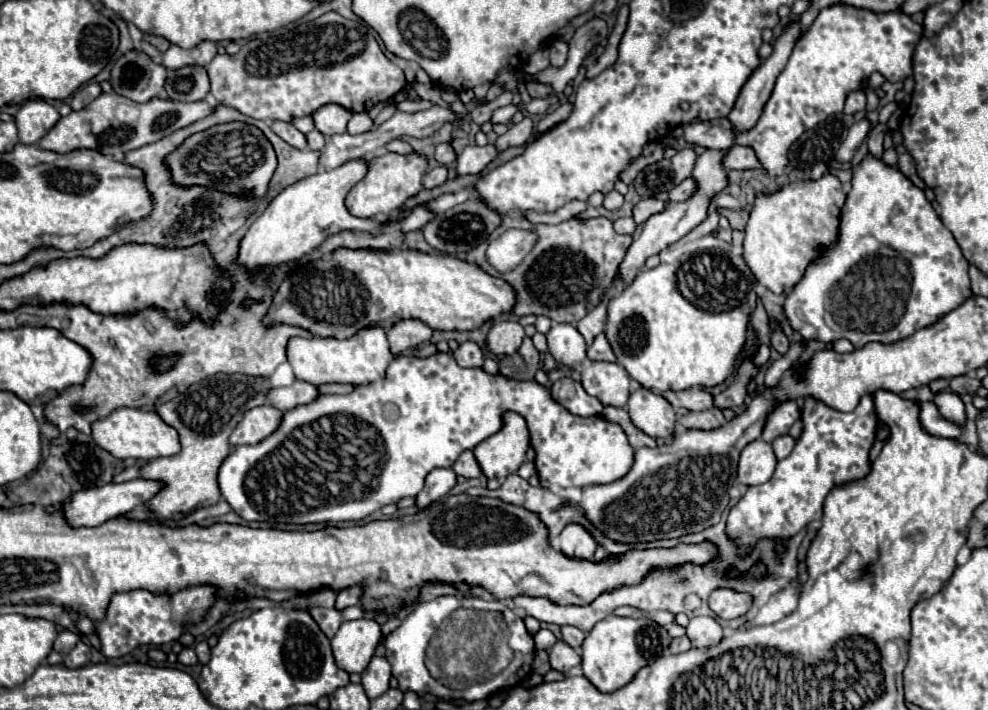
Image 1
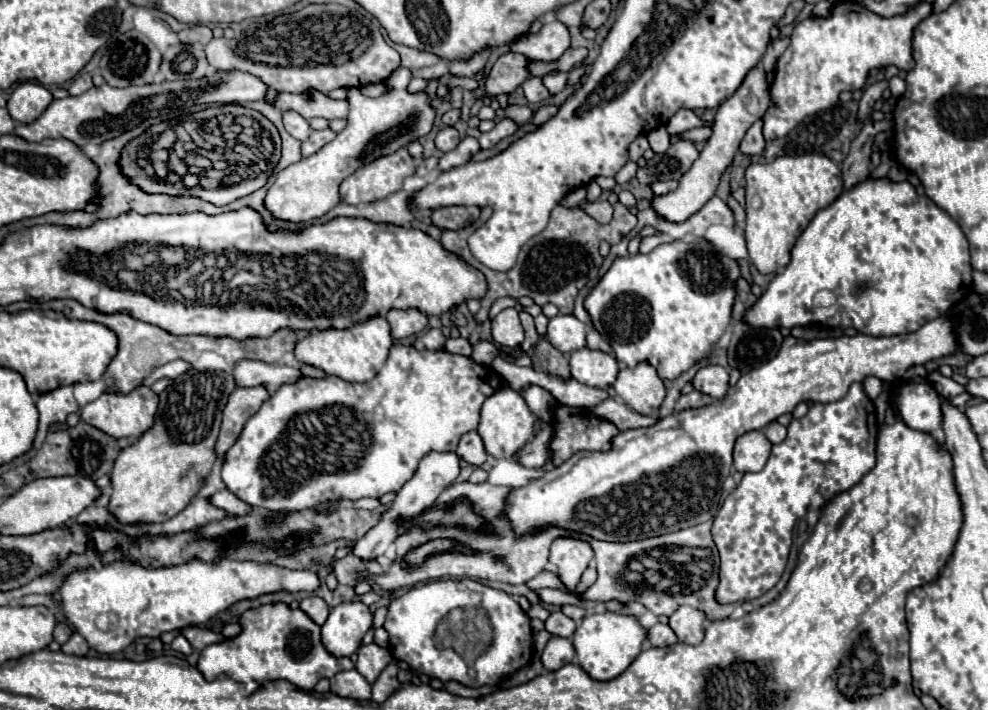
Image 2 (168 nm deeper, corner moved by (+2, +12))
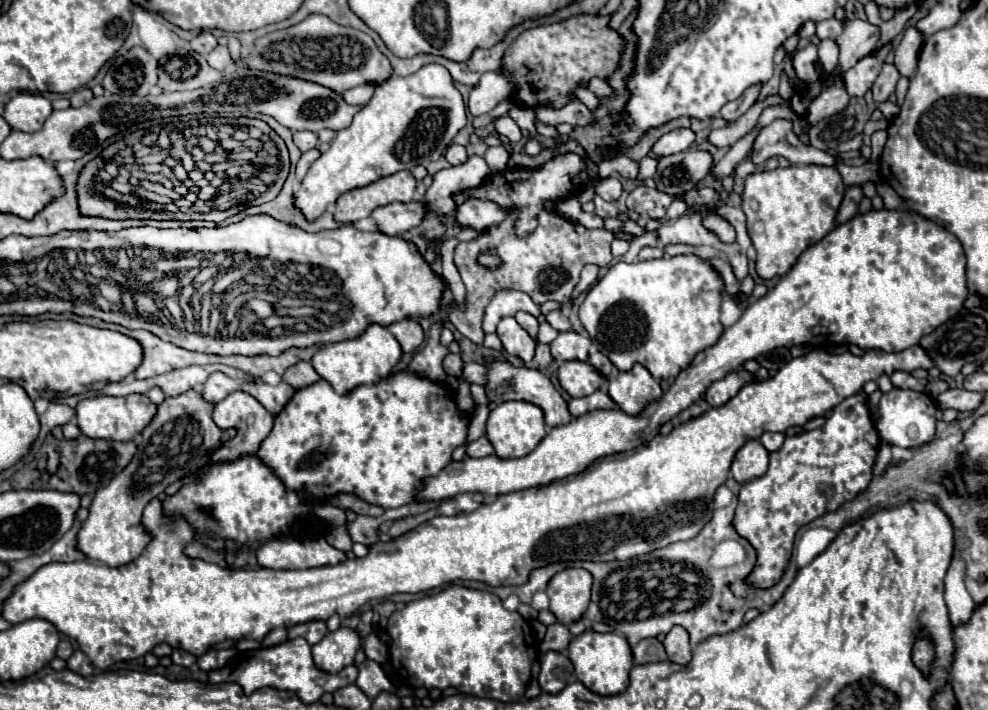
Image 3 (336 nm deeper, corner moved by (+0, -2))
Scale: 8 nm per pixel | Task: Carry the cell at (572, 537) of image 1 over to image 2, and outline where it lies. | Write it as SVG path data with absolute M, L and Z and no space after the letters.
M556 539L550 547L550 563L556 567L558 579L568 591L574 591L588 563L592 561L594 551L586 541L578 539Z

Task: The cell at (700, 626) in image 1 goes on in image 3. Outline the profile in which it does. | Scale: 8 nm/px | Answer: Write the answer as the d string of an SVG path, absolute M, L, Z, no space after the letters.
M676 625L670 629L670 633L664 639L664 647L668 651L668 659L678 663L678 665L688 665L692 659L692 643L690 643L690 633Z

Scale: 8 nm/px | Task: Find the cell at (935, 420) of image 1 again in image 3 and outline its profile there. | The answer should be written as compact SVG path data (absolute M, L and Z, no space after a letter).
M894 387L890 393L884 393L880 399L880 407L878 407L880 419L874 421L880 437L892 445L898 447L920 447L924 443L930 443L936 435L936 413L938 413L938 405L936 401L926 395L926 393L918 393L918 391L906 391L906 389L898 389Z

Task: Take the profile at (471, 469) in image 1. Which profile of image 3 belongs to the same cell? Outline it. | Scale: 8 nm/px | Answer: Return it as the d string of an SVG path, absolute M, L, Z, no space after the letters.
M480 437L480 439L472 441L472 443L468 443L468 447L466 447L466 455L476 457L476 459L488 457L492 453L494 453L494 449L492 449L492 445L490 445L490 441L486 437Z

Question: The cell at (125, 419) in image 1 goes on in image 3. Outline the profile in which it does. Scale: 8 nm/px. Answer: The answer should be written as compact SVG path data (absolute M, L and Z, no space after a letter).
M128 395L128 397L90 397L78 403L76 419L78 427L86 437L108 439L108 441L132 441L142 429L154 419L156 405L146 395Z

